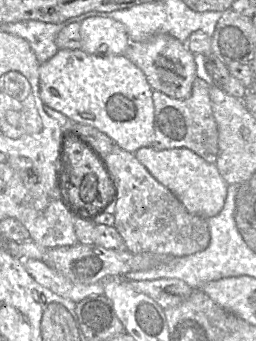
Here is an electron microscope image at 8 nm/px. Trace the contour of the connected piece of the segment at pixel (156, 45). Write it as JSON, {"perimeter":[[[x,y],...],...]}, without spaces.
{"perimeter":[[[160,33],[144,41],[130,41],[123,54],[144,73],[153,91],[162,92],[174,99],[185,99],[191,94],[197,74],[194,55],[186,42]]]}

